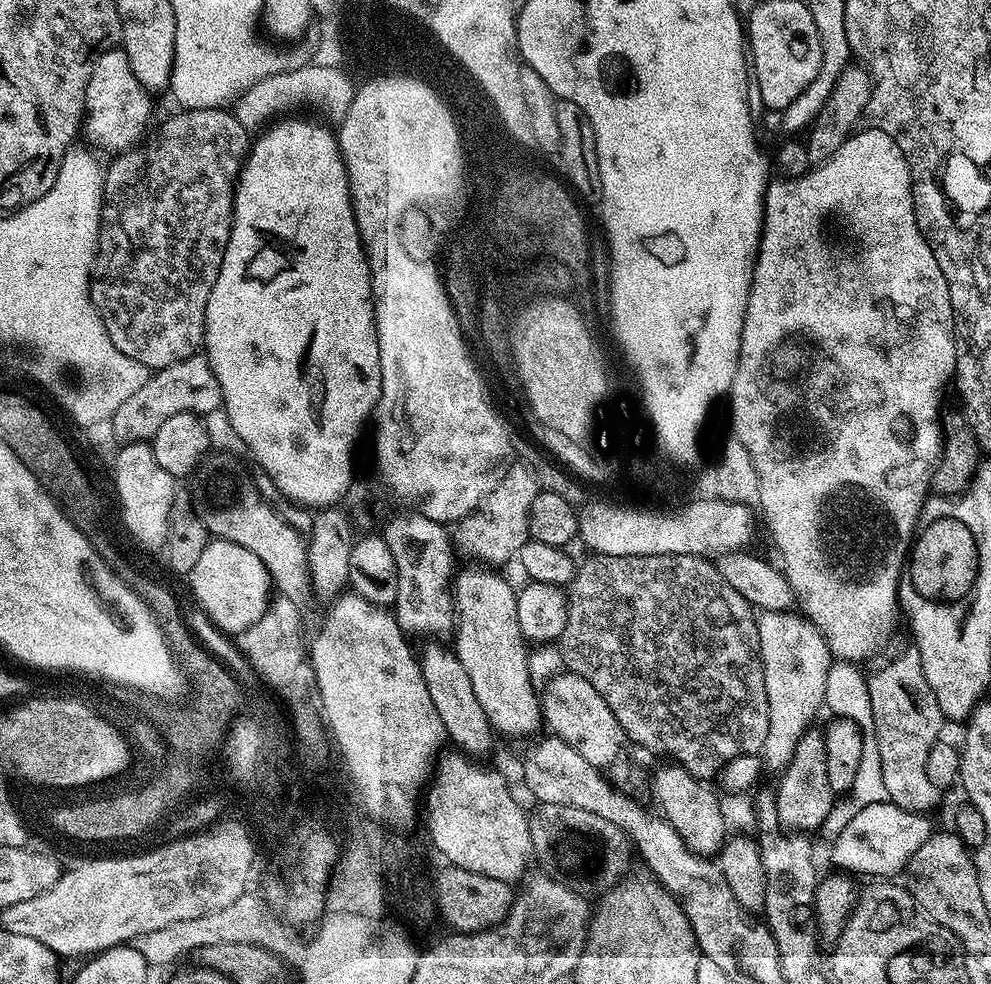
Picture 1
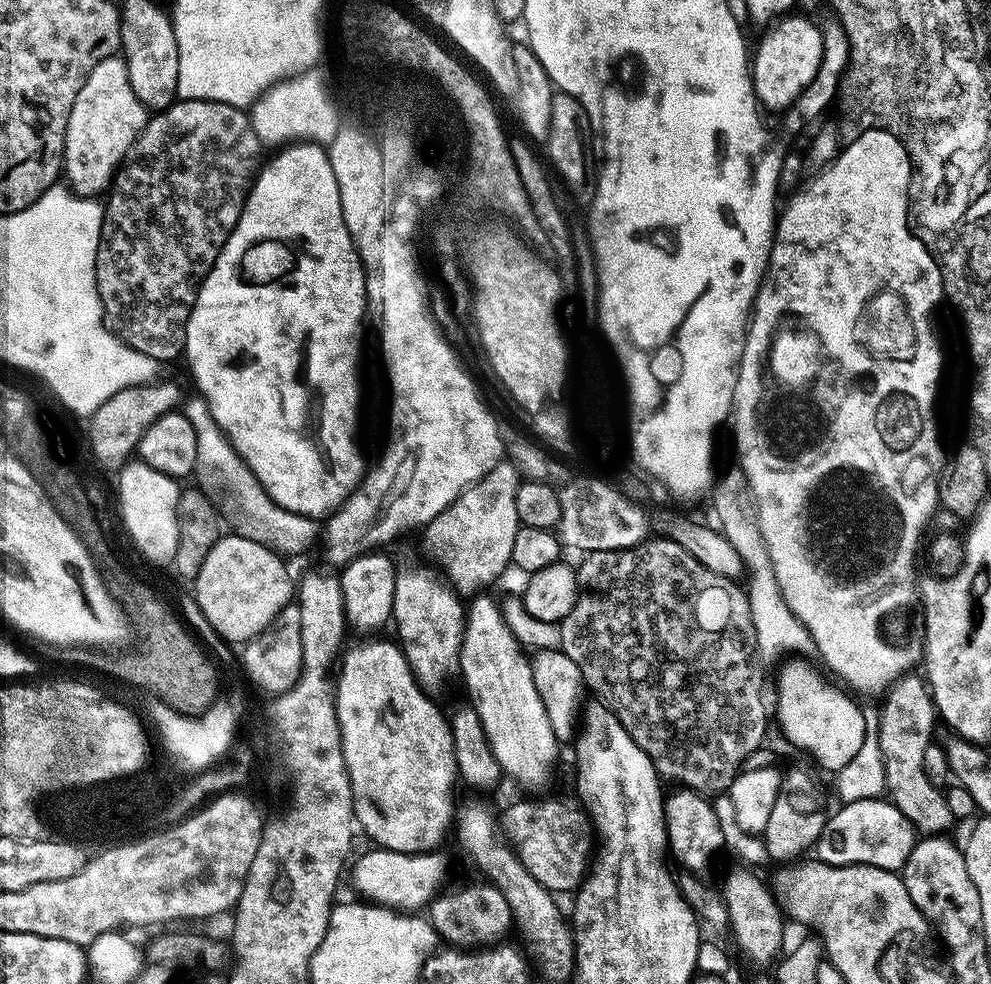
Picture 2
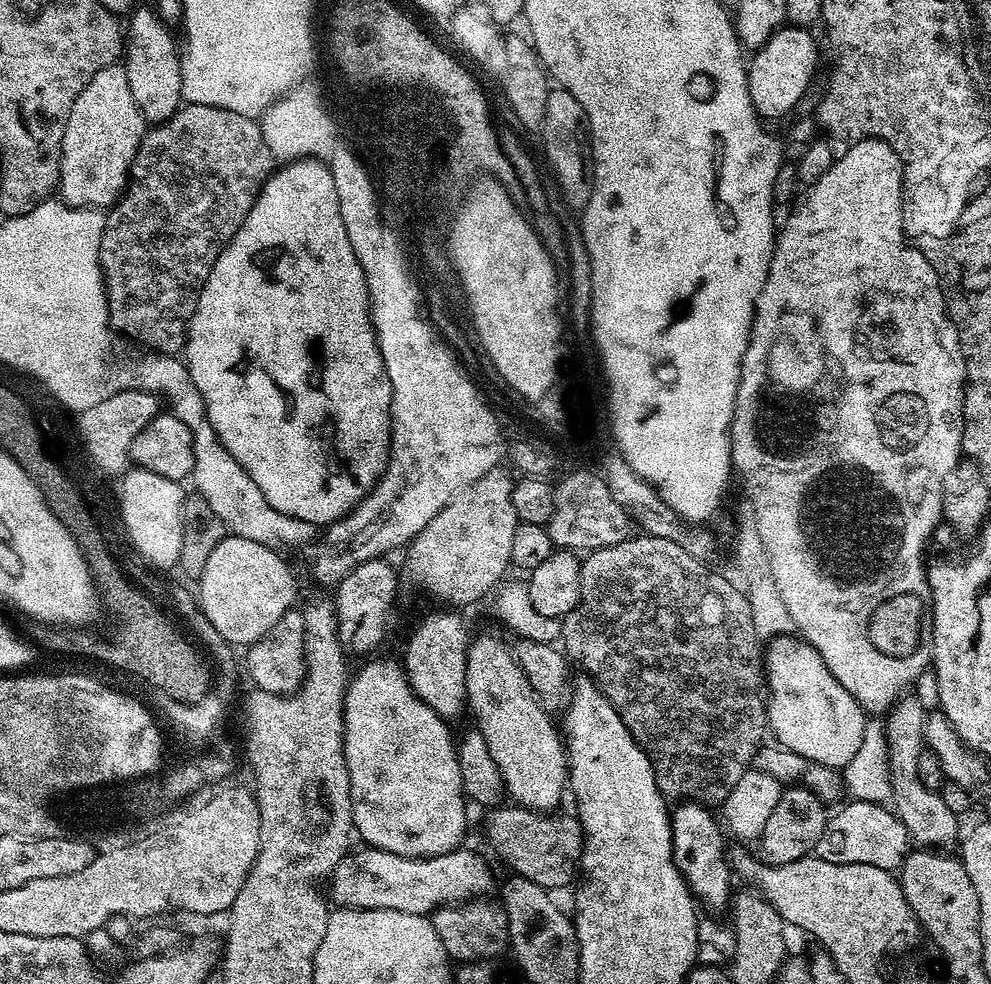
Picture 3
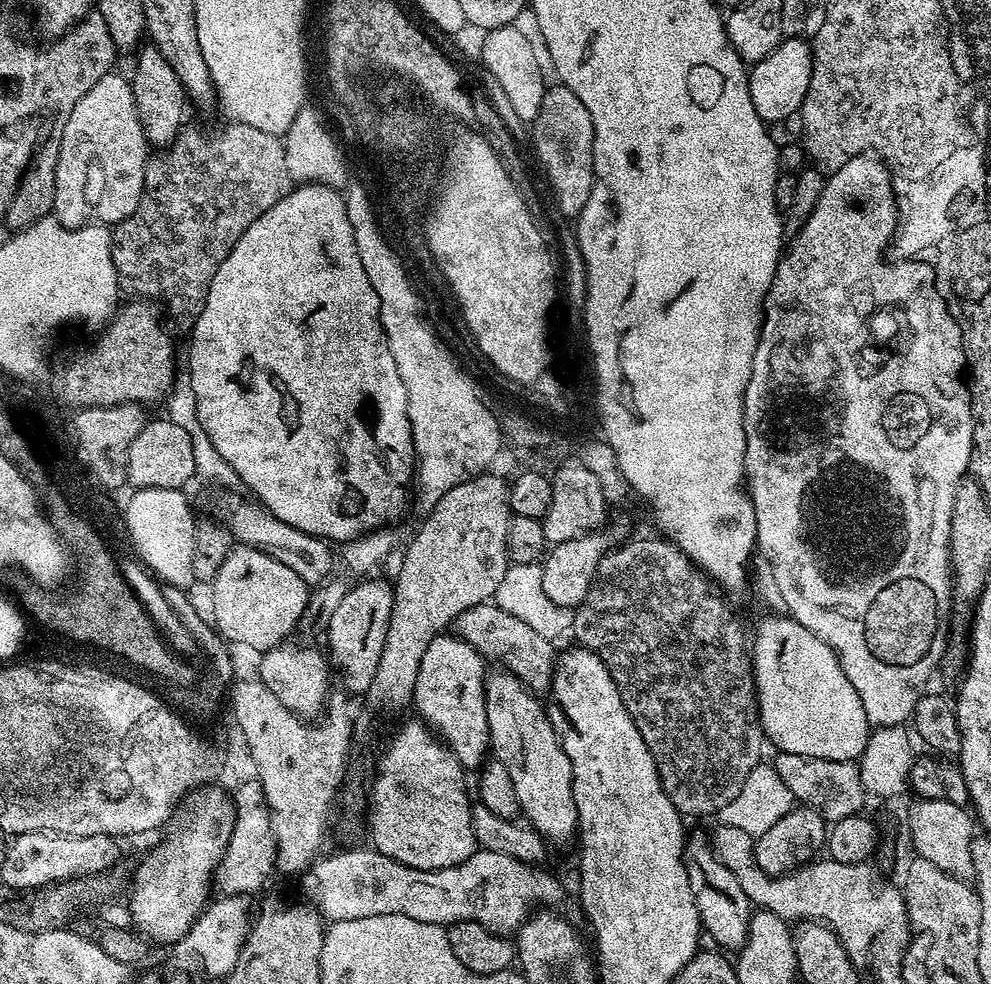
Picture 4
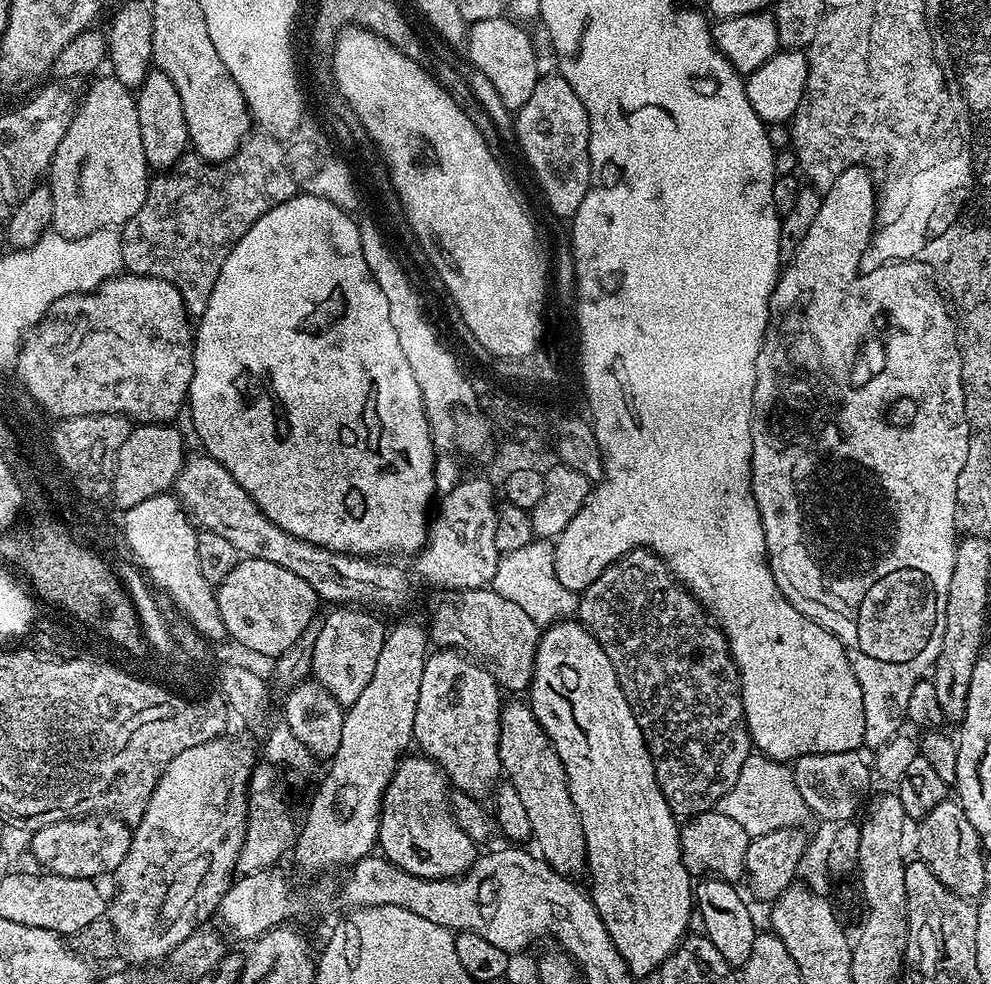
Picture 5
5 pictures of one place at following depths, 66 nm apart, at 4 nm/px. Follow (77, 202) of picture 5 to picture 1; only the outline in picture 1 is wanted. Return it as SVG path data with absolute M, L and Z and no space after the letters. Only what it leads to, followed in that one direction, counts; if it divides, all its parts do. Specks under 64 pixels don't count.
M114 47L102 54L102 58L94 62L94 70L86 86L82 132L83 135L88 135L87 143L101 153L112 152L111 154L119 154L133 147L145 135L144 127L152 116L151 99L153 97L148 89L140 85L138 78L134 78L123 50Z

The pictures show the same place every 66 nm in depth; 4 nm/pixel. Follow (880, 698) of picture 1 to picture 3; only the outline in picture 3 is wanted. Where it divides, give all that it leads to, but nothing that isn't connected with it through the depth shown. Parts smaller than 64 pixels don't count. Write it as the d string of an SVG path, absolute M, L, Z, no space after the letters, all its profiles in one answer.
M901 698L896 701L896 705L892 707L892 711L887 713L886 723L884 724L885 738L888 740L888 764L889 764L889 785L892 787L892 796L890 799L891 807L896 813L896 817L902 822L902 826L906 826L909 841L913 845L919 846L924 850L944 850L949 846L955 845L958 837L961 835L958 816L952 813L940 792L930 790L926 786L922 786L922 778L918 778L916 767L918 766L918 758L921 752L925 751L924 746L924 717L926 708L923 708L916 700L907 700Z

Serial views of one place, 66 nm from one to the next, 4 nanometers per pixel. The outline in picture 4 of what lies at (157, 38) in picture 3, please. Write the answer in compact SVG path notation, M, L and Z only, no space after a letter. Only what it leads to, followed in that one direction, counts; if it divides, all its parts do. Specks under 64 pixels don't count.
M144 46L135 53L136 69L130 72L130 83L134 94L134 106L138 110L138 118L144 127L144 136L153 149L165 148L185 127L184 104L186 93L178 74L174 74L174 66L162 58L155 46Z

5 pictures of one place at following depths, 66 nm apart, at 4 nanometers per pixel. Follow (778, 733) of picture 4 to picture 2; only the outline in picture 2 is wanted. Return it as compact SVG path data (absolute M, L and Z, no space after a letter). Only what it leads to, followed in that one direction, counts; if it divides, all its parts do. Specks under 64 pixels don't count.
M796 672L782 684L780 726L784 736L796 748L809 752L826 771L837 774L862 749L867 734L864 710L848 697L814 677Z

